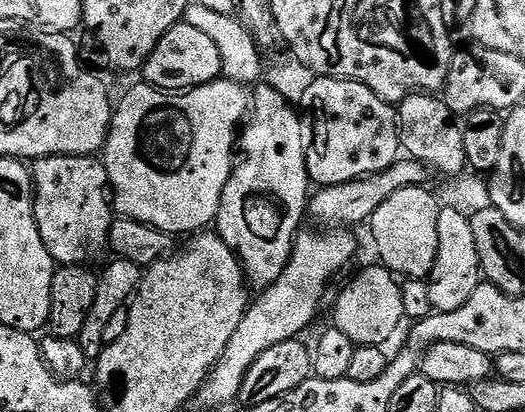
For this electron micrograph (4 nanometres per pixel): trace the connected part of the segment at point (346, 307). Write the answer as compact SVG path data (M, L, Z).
M380 263L369 265L341 294L333 305L332 328L343 331L353 344L380 345L393 337L393 332L406 320L403 295L398 278Z

